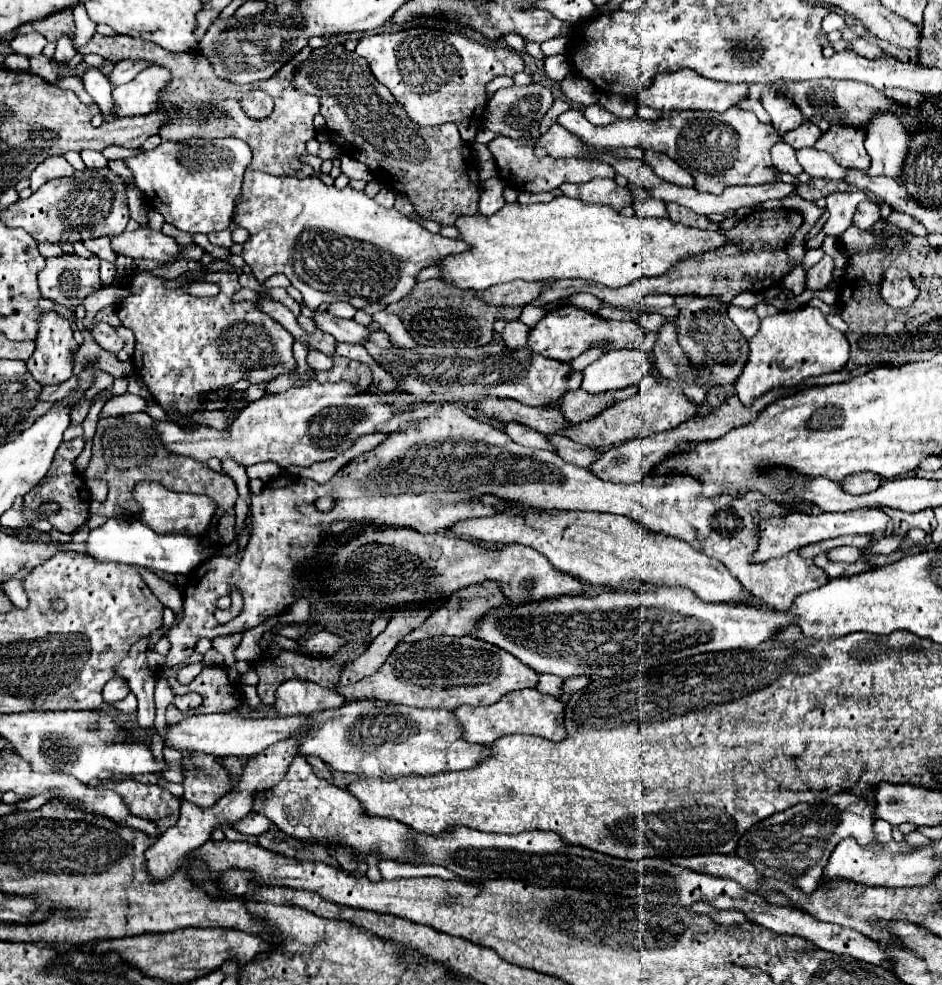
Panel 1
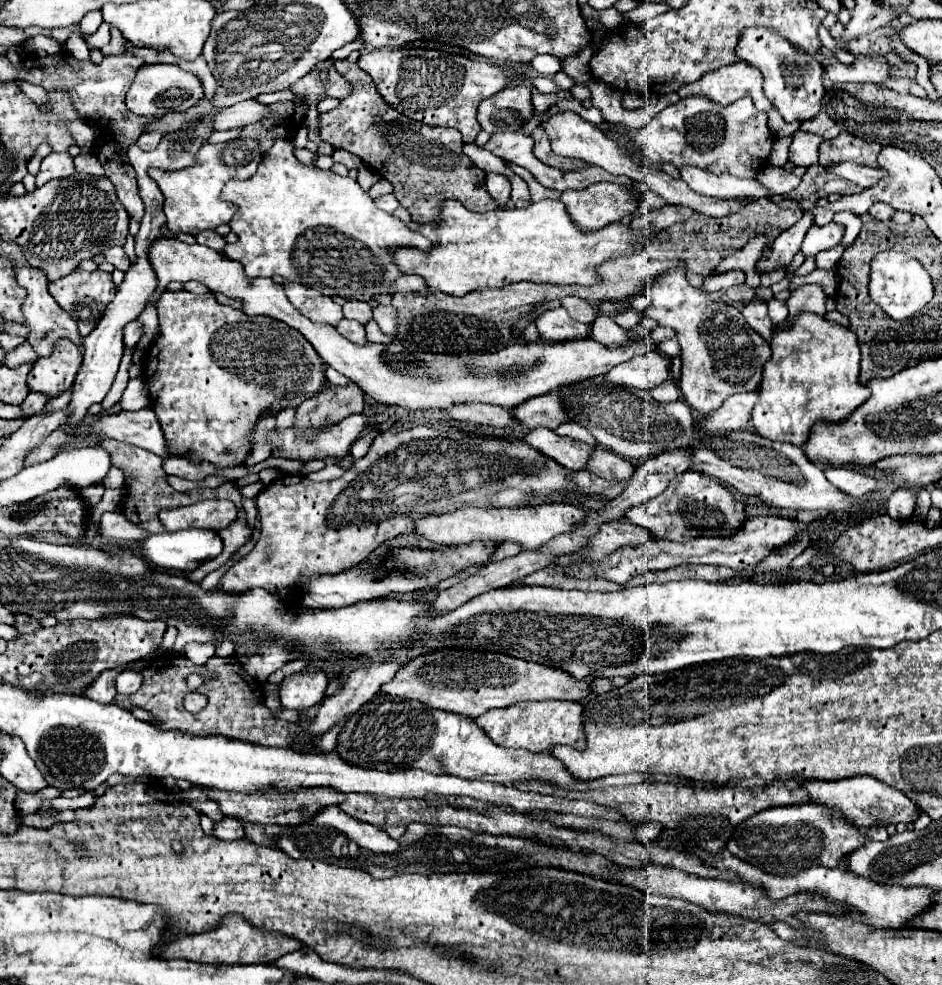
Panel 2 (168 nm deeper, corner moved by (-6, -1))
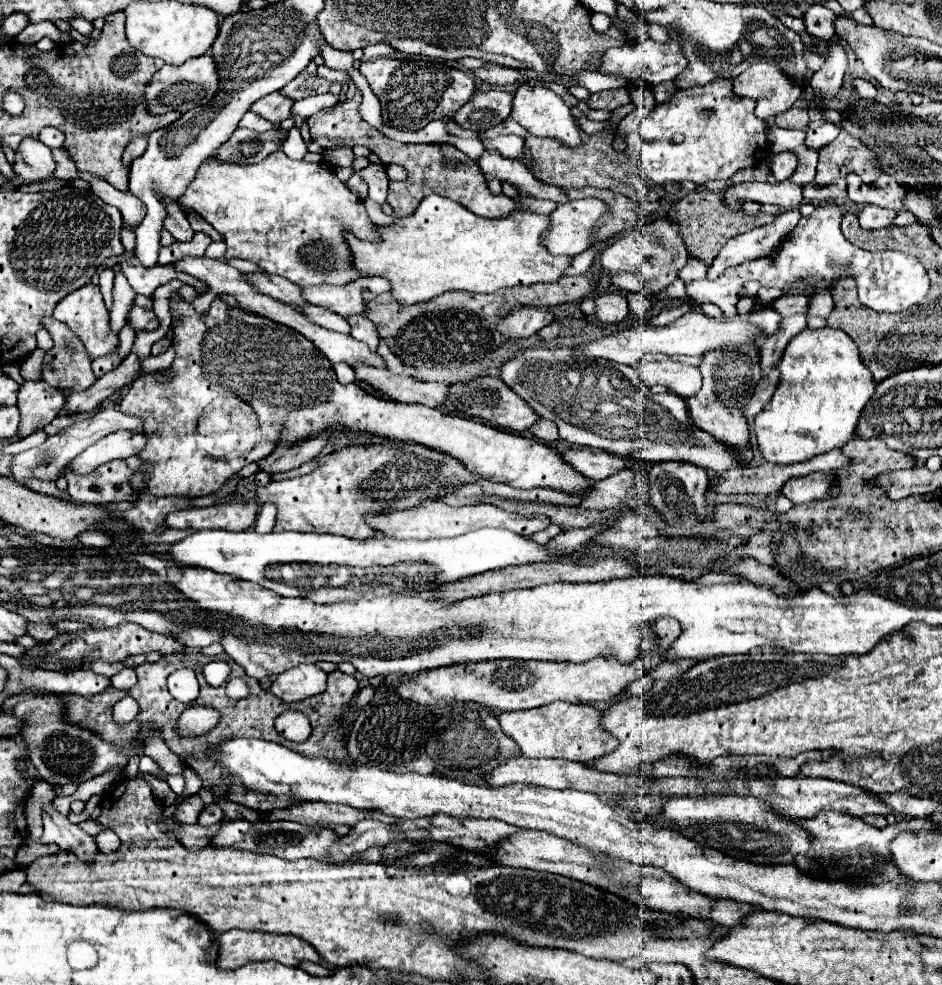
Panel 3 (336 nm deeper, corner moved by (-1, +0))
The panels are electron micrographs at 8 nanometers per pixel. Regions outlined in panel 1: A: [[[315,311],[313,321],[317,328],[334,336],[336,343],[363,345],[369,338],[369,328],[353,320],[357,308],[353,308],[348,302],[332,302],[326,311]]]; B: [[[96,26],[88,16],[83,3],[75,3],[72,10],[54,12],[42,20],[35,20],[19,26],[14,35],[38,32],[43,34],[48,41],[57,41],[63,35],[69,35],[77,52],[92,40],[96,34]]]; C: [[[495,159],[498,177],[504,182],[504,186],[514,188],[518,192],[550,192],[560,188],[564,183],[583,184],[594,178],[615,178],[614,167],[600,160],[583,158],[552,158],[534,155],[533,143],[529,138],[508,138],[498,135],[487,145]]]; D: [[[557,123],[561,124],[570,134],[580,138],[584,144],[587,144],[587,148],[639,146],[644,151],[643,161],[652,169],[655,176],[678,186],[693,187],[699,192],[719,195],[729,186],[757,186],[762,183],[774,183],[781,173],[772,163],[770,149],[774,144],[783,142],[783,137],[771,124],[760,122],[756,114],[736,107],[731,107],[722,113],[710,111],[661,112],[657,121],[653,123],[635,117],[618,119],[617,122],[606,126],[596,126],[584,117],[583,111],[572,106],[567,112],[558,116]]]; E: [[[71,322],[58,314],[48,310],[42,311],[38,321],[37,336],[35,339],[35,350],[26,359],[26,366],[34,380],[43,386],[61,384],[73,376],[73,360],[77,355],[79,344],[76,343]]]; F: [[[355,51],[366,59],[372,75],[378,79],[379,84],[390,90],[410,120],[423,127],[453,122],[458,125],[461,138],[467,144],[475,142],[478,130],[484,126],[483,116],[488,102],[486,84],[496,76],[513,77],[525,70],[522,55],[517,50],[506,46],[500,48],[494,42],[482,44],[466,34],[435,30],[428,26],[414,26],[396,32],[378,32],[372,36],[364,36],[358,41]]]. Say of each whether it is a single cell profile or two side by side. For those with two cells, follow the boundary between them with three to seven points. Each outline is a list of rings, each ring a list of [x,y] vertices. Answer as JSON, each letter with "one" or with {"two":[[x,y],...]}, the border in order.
{"A":{"two":[[325,311],[333,316],[352,319]]},"B":{"two":[[71,10],[74,23],[72,37]]},"C":"one","D":{"two":[[642,148],[651,147],[673,158],[693,178],[693,186]]},"E":"one","F":"one"}

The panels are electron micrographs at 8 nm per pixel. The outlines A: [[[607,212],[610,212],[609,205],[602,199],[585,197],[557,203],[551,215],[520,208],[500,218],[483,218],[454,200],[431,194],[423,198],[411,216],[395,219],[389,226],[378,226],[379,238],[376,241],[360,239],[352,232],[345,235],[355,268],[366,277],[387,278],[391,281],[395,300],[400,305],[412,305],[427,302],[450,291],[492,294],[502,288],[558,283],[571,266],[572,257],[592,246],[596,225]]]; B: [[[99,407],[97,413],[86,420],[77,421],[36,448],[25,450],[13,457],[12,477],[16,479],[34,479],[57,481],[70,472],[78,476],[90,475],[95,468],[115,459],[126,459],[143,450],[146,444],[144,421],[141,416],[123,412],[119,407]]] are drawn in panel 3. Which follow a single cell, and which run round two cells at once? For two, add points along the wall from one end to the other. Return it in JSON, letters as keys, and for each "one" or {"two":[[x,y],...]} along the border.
{"A":{"two":[[550,215],[550,225],[542,236],[541,242],[551,253],[569,255],[571,257]]},"B":{"two":[[144,433],[119,430],[107,434],[71,458],[59,470],[58,476]]}}

